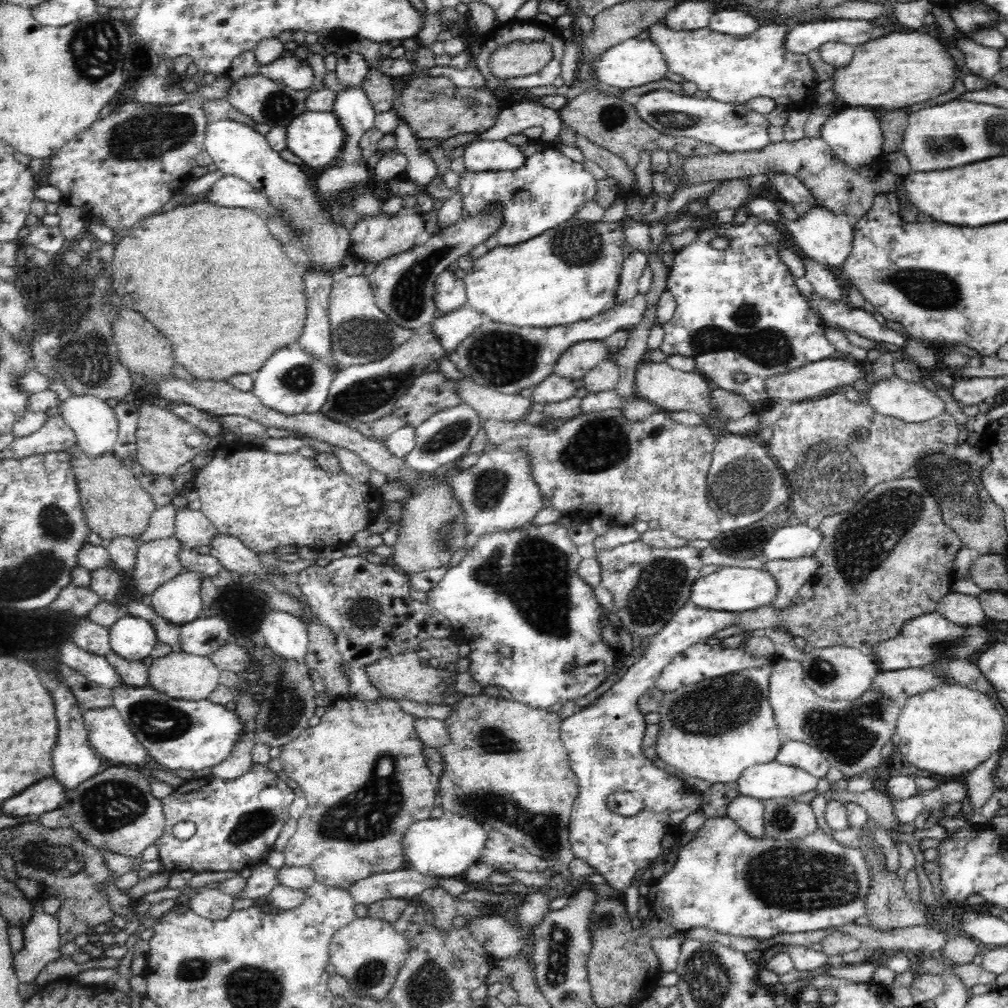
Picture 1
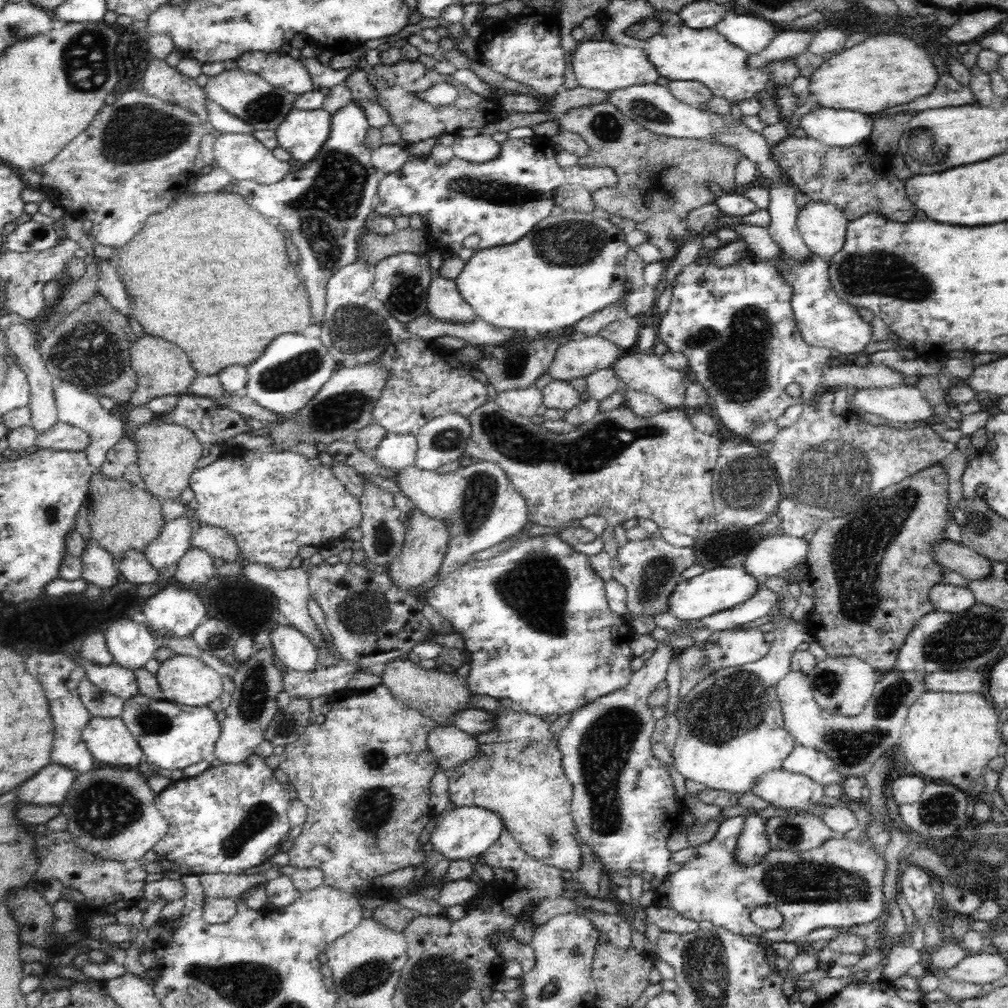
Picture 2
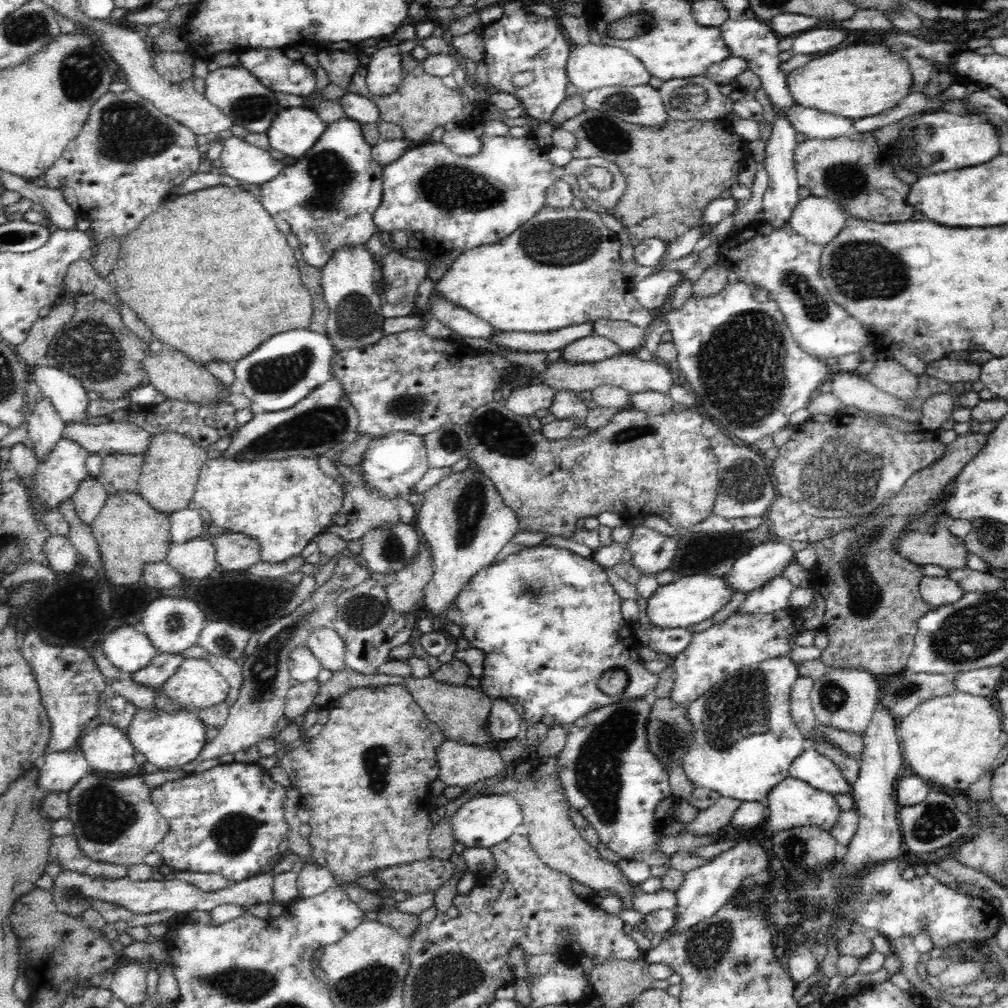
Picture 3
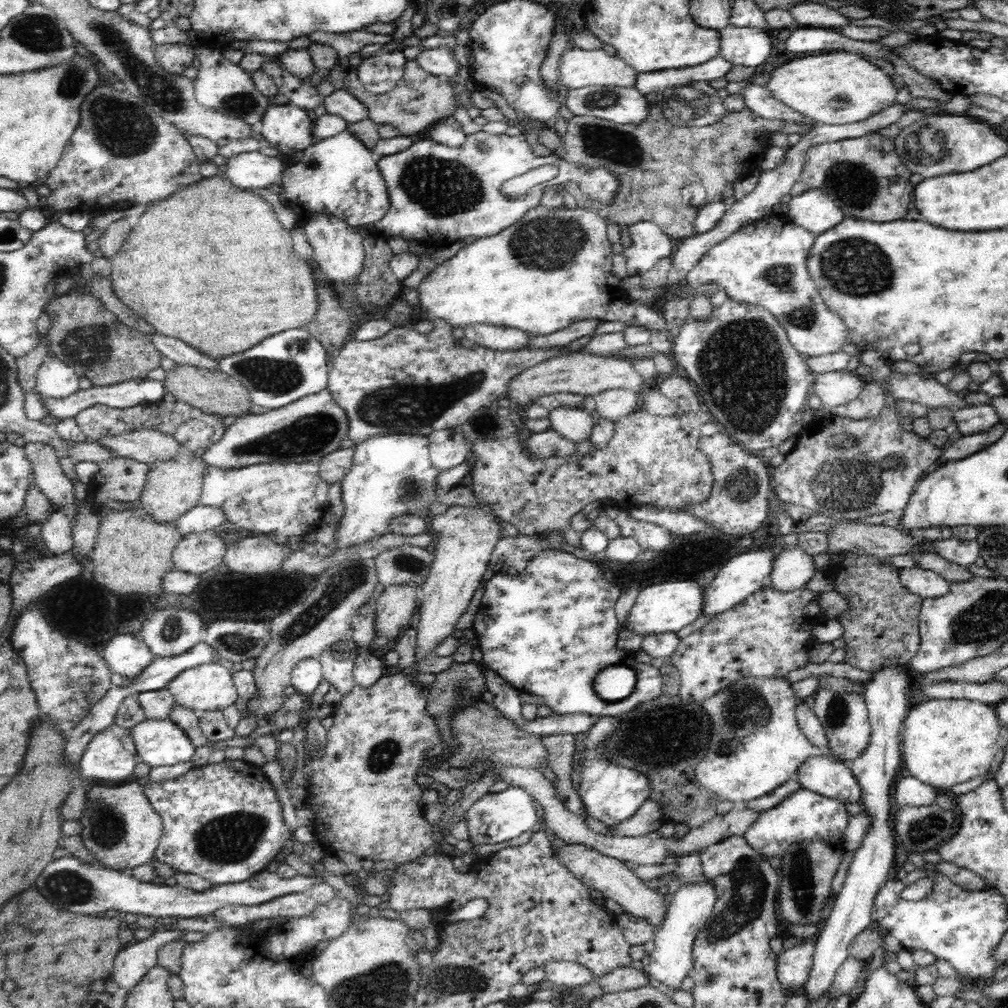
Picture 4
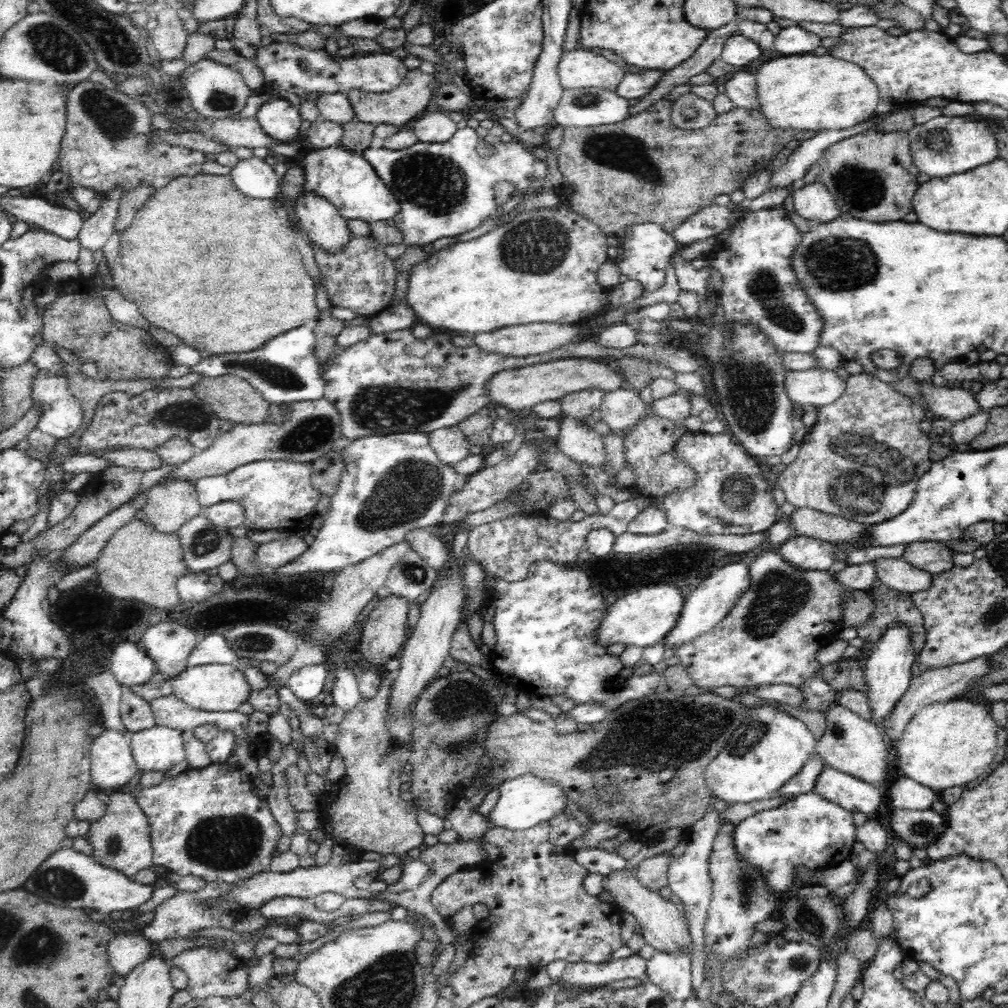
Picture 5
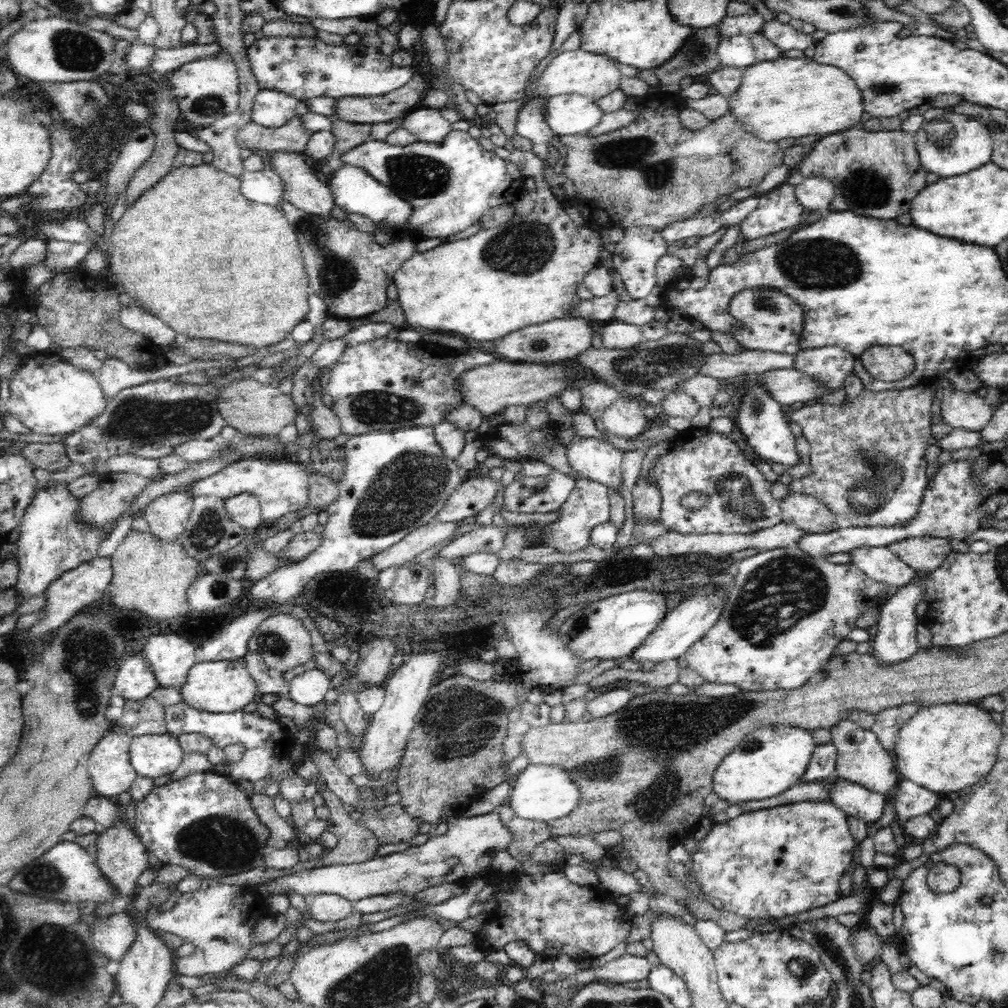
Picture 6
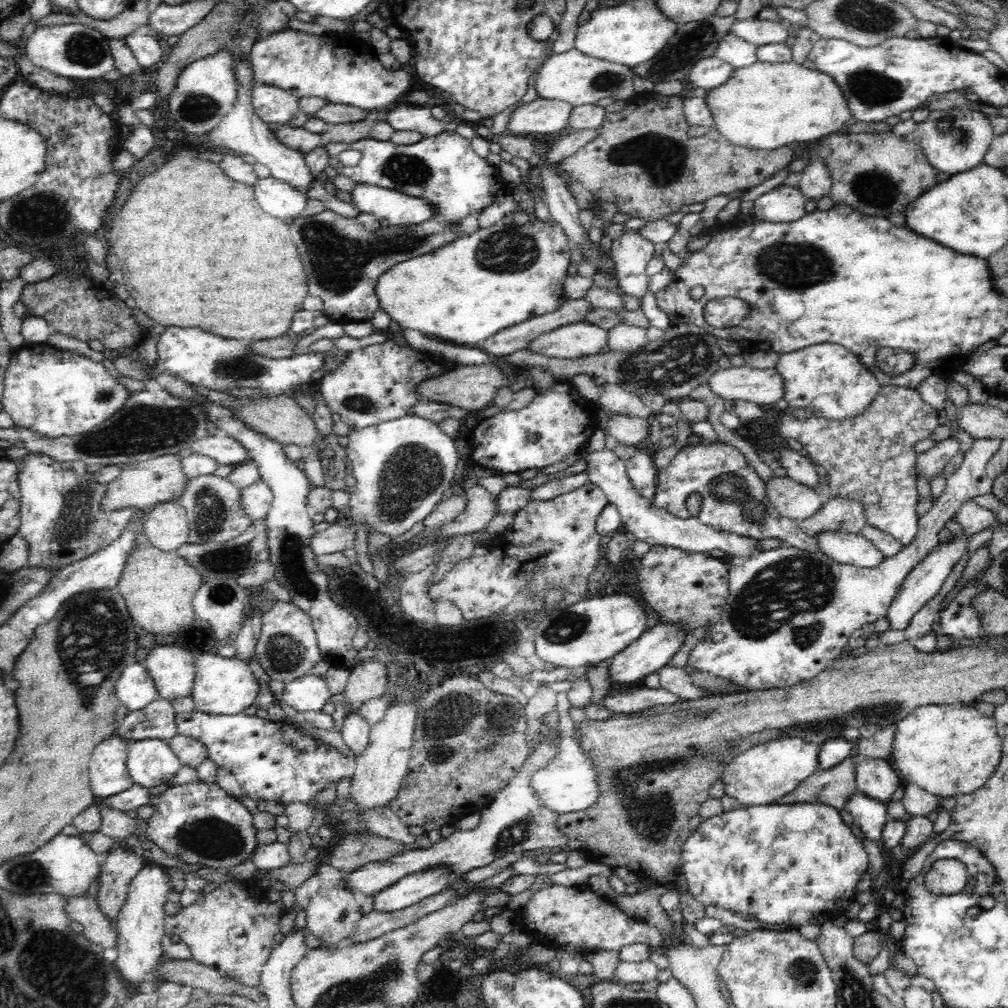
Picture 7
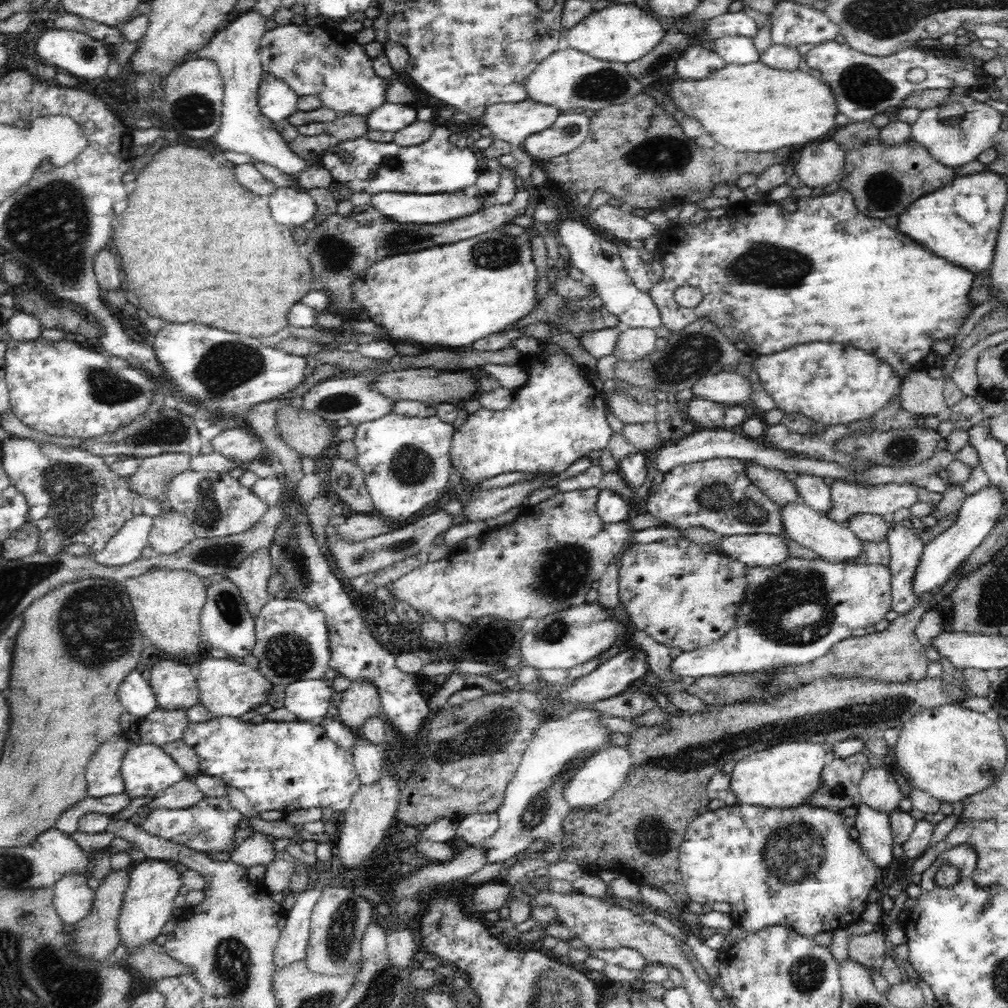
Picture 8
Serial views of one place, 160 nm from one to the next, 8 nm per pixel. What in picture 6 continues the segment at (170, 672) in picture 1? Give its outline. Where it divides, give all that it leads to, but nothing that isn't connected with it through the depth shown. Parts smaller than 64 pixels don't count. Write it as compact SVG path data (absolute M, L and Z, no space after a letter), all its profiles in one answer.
M240 660L203 661L192 666L186 676L186 684L180 688L182 700L196 710L212 714L242 710L257 694L256 681Z

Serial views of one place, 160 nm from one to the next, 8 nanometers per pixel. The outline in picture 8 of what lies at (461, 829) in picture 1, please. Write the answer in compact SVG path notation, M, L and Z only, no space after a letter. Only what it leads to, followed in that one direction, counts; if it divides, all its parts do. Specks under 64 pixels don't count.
M612 745L606 750L598 750L596 754L590 754L590 758L584 762L584 766L578 768L574 772L574 776L570 778L570 782L563 787L563 796L566 798L567 805L572 810L594 808L609 800L626 782L626 774L630 774L630 770L632 770L632 759L630 759L630 751L626 750L626 747Z

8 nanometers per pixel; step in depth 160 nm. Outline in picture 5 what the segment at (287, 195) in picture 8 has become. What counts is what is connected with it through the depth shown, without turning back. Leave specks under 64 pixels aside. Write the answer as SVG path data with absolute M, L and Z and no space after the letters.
M244 158L229 172L234 186L250 198L278 199L281 180L264 158Z

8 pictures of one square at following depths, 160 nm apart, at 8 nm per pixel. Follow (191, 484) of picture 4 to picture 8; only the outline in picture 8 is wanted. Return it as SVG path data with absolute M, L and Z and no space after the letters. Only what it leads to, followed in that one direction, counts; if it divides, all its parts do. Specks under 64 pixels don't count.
M174 509L154 517L147 544L160 554L174 554L196 538L190 520Z

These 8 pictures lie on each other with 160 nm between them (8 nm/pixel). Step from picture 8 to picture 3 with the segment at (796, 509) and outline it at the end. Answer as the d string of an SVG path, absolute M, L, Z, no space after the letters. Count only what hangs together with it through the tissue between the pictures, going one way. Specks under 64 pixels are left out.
M925 576L918 583L918 590L922 599L931 607L949 605L960 601L966 594L950 577L934 578Z

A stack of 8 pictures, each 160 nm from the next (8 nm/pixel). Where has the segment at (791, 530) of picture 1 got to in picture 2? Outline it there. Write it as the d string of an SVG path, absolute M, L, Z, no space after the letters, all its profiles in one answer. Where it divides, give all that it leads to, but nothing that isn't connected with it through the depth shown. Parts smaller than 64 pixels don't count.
M780 532L764 538L754 550L750 550L743 569L763 581L764 576L778 576L806 561L808 549L809 542L805 539Z

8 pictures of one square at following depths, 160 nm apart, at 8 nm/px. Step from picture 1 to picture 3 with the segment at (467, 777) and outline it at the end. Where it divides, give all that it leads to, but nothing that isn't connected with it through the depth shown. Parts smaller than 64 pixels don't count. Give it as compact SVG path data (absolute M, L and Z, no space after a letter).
M514 774L510 778L506 776L492 776L492 778L484 778L480 782L474 782L468 792L478 792L476 796L511 796L514 798L523 811L523 824L528 826L528 838L530 838L530 848L534 849L534 853L538 854L543 864L550 866L550 869L558 870L558 872L566 874L570 879L576 880L588 888L592 888L593 891L598 892L600 890L611 890L614 895L619 896L623 902L623 908L632 908L632 900L636 898L642 891L636 891L634 887L635 883L630 882L624 874L619 870L617 864L612 864L600 856L596 851L596 848L591 847L586 843L586 840L580 835L580 832L574 827L574 822L570 819L570 802L566 799L565 790L562 787L562 782L556 780L556 776L548 776L544 782L530 782L530 780L524 780L524 782L516 782L512 780Z

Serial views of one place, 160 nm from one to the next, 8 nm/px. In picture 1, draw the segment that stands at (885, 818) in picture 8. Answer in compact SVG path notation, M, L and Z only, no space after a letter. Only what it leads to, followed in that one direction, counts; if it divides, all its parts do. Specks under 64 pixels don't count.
M785 740L780 746L776 761L786 766L796 766L804 769L808 774L814 775L817 779L824 778L831 764L824 757L823 752L815 746L795 740Z

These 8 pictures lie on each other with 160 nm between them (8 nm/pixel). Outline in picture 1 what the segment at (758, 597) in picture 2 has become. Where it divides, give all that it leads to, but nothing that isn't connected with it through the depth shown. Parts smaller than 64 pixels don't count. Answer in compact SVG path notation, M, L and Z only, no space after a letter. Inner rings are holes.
M688 600L687 604L680 609L650 640L648 650L639 660L628 666L627 672L606 689L594 702L579 712L565 718L560 729L560 738L570 759L570 768L579 778L579 794L573 804L573 810L569 823L570 850L577 859L588 862L590 866L596 866L596 872L604 876L606 883L614 890L622 892L632 882L632 876L636 870L648 867L660 854L663 853L662 840L676 830L682 821L694 812L700 811L704 793L693 790L689 785L663 769L660 763L654 763L642 752L642 740L646 730L645 714L638 709L638 698L656 684L656 678L660 676L663 668L666 668L672 658L680 652L684 652L693 644L704 642L712 637L718 630L732 626L736 619L736 613L700 609ZM615 792L638 792L644 799L642 808L634 818L623 818L620 814L612 812L608 808L607 798Z

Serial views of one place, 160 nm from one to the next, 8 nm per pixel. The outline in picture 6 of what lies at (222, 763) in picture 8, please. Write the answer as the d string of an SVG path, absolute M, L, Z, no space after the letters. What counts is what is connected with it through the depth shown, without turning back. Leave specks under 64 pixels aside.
M184 701L166 706L164 708L164 719L168 733L178 736L179 734L203 734L218 748L226 748L230 744L240 744L245 748L245 754L238 762L234 763L232 774L239 781L242 778L250 782L258 782L264 778L273 778L282 782L286 776L296 776L296 768L299 762L292 759L290 750L297 743L294 735L290 734L290 729L283 726L279 721L272 721L264 718L258 711L244 712L242 710L212 714L210 712L196 710L188 706Z

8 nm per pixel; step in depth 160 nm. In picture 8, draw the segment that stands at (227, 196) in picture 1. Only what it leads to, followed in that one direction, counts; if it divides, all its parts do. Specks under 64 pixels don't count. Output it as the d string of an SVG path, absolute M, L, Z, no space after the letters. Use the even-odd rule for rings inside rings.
M475 189L470 194L464 193L438 193L438 194L404 194L402 192L380 192L372 196L372 207L381 214L402 224L438 224L448 222L454 218L474 214L486 206L490 206L489 200L492 193L482 195ZM485 202L485 203L484 203Z

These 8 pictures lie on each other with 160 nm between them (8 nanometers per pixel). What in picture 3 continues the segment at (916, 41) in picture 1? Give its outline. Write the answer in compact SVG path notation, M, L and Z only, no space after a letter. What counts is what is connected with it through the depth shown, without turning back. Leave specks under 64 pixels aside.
M861 43L814 56L806 65L792 71L788 75L787 86L793 98L800 106L814 108L822 113L832 114L852 121L881 114L896 106L908 96L912 86L912 72L908 62L896 50L881 43Z

